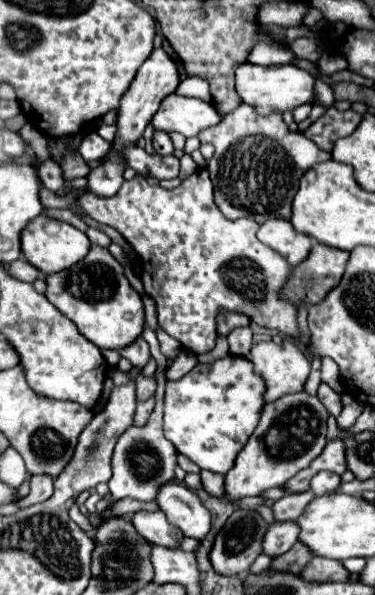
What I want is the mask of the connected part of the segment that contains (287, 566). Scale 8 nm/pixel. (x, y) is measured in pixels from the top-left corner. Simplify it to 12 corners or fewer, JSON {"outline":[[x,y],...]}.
{"outline":[[302,542],[272,560],[272,568],[300,572],[312,560]]}

